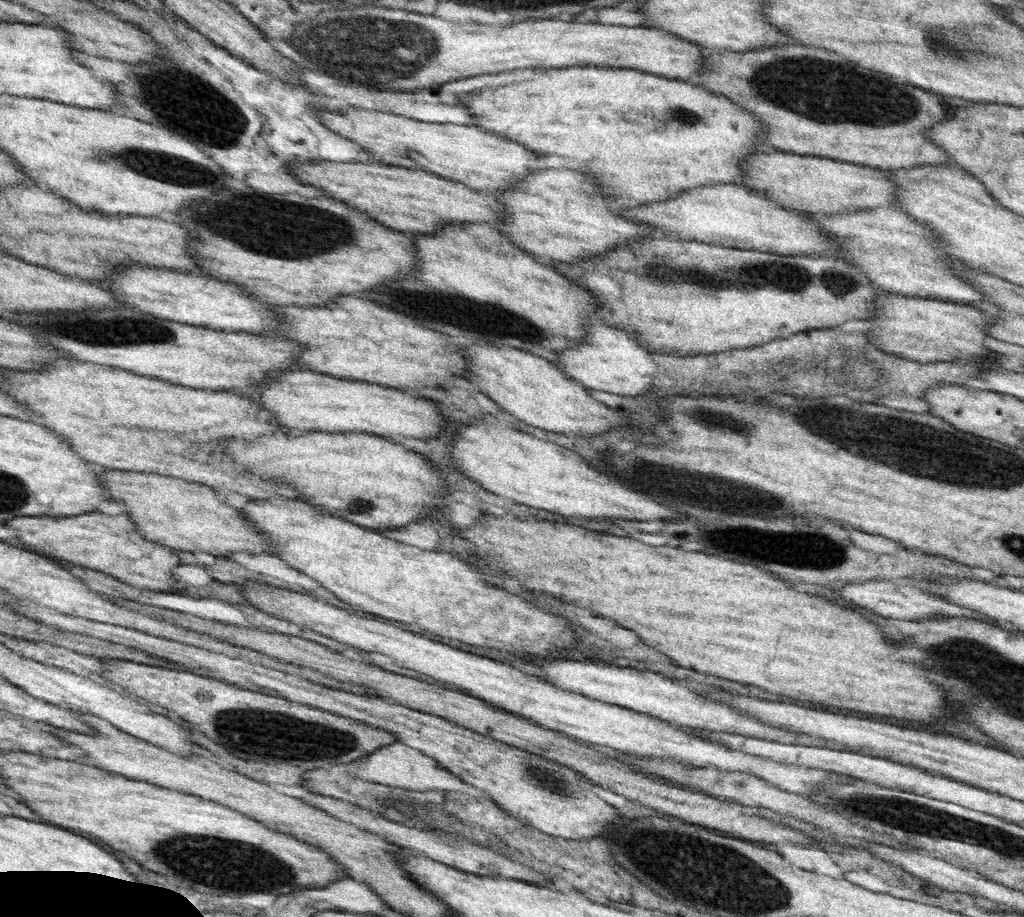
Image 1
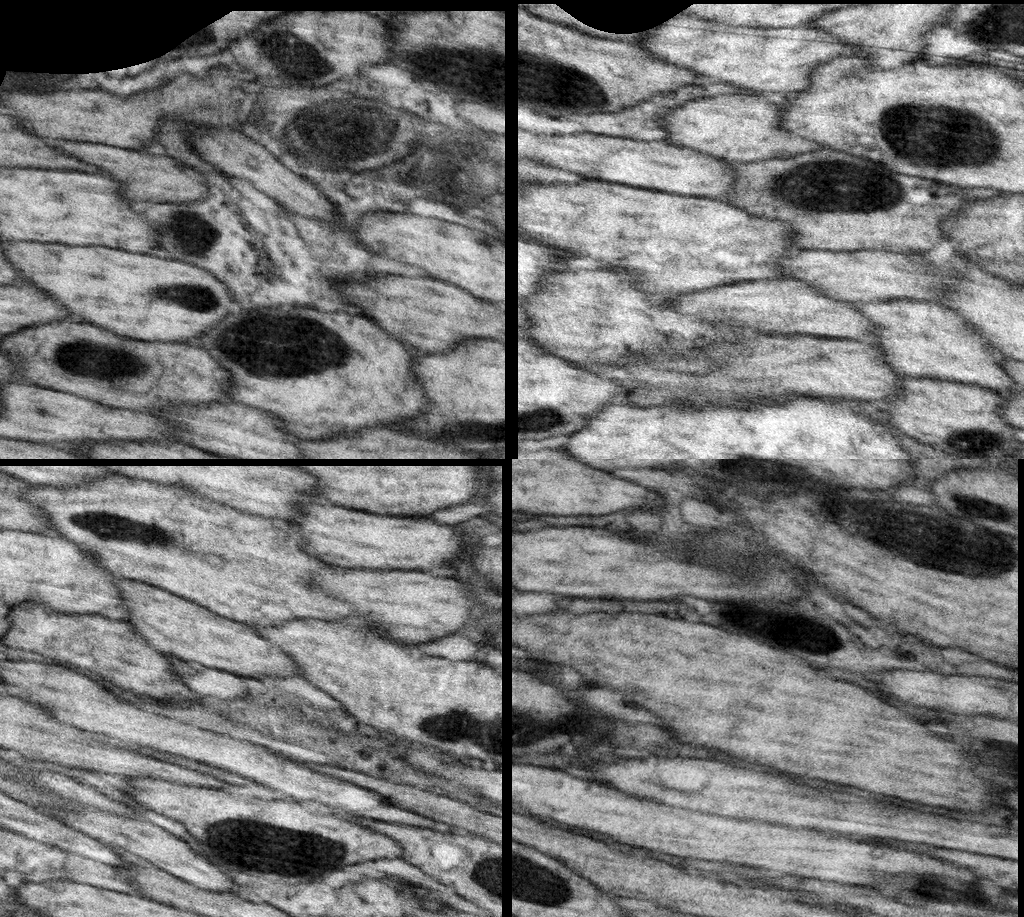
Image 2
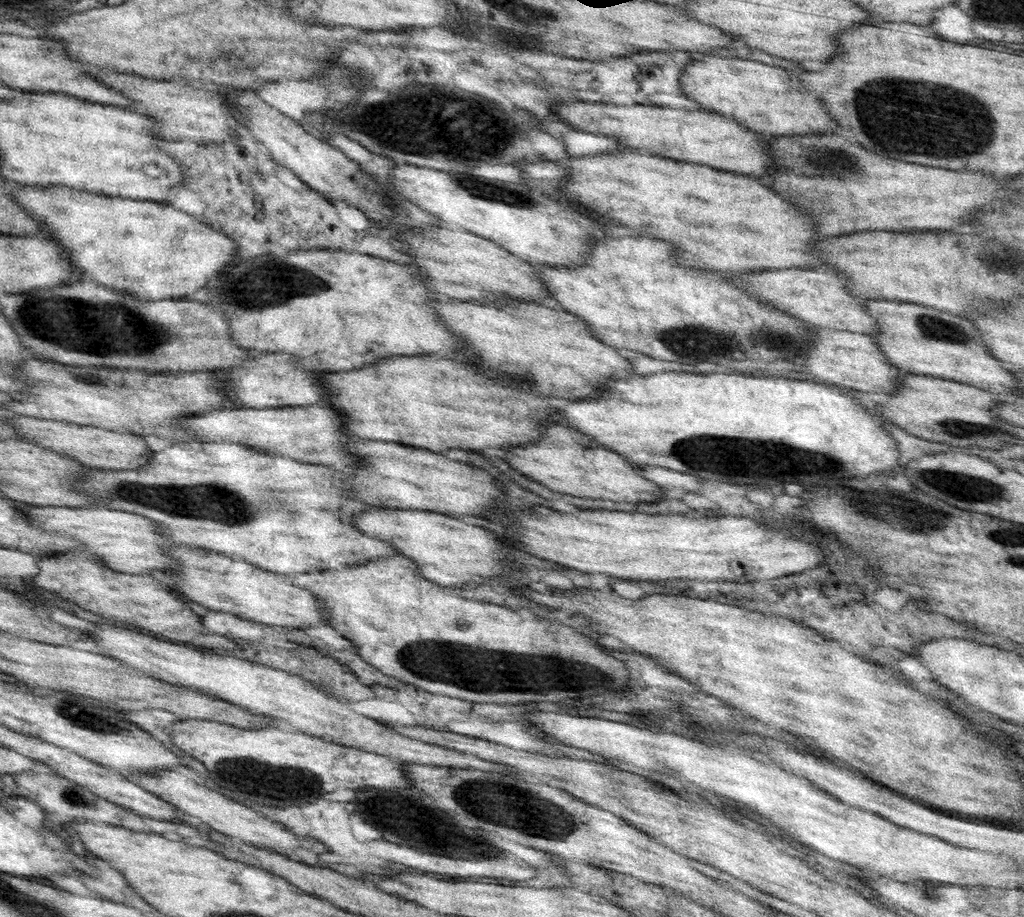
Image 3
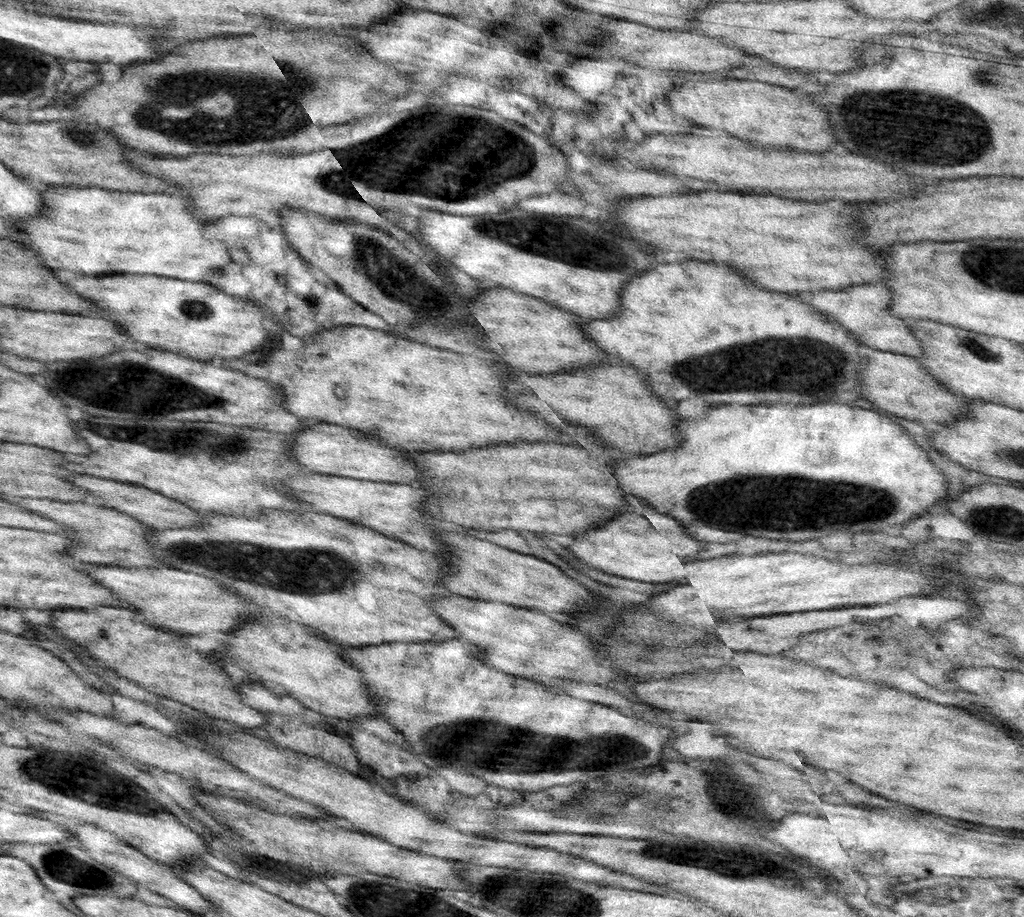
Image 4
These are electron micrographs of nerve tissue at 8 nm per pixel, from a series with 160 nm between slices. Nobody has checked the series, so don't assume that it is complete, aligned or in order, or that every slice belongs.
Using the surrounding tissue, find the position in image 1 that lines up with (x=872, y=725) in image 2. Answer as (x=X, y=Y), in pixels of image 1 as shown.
(x=881, y=642)

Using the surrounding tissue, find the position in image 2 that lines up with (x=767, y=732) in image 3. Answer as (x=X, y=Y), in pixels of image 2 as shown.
(x=784, y=766)

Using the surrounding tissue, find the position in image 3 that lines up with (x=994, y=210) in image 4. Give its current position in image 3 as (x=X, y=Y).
(x=1003, y=203)

